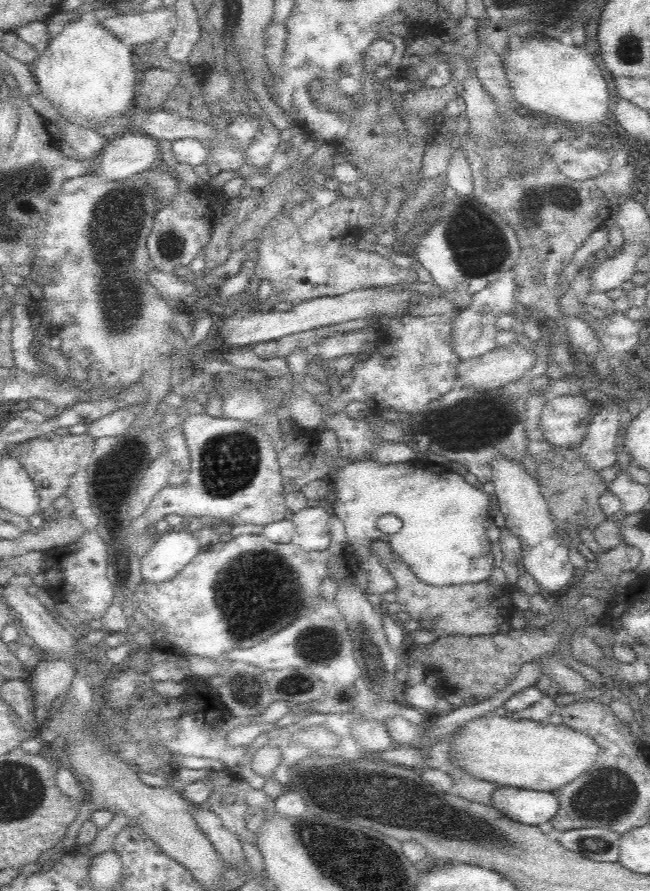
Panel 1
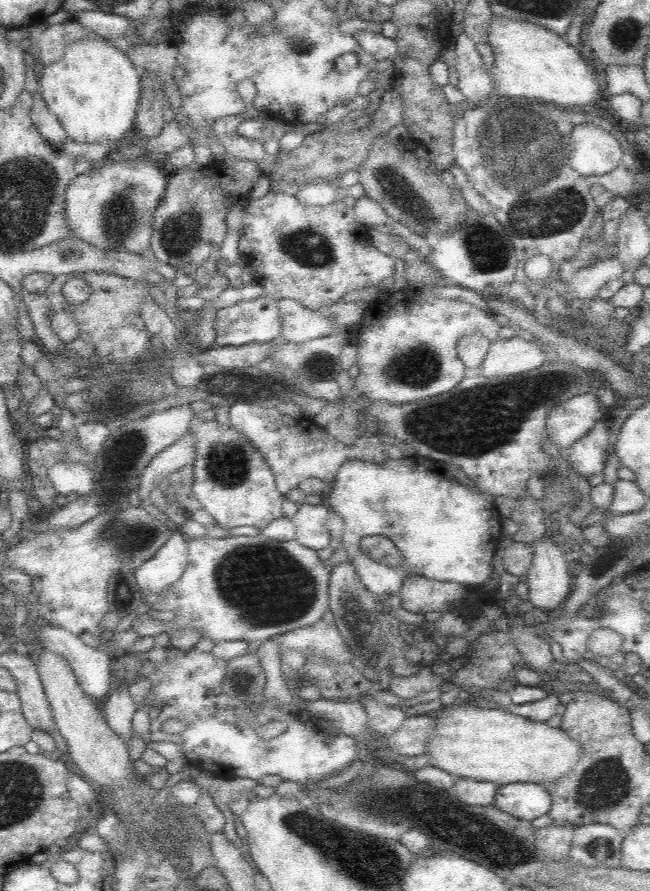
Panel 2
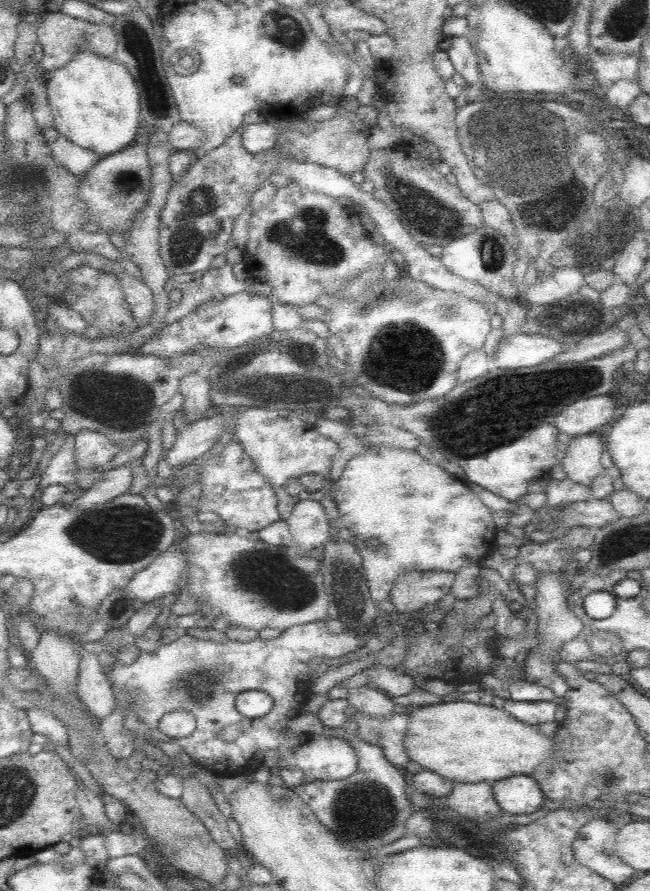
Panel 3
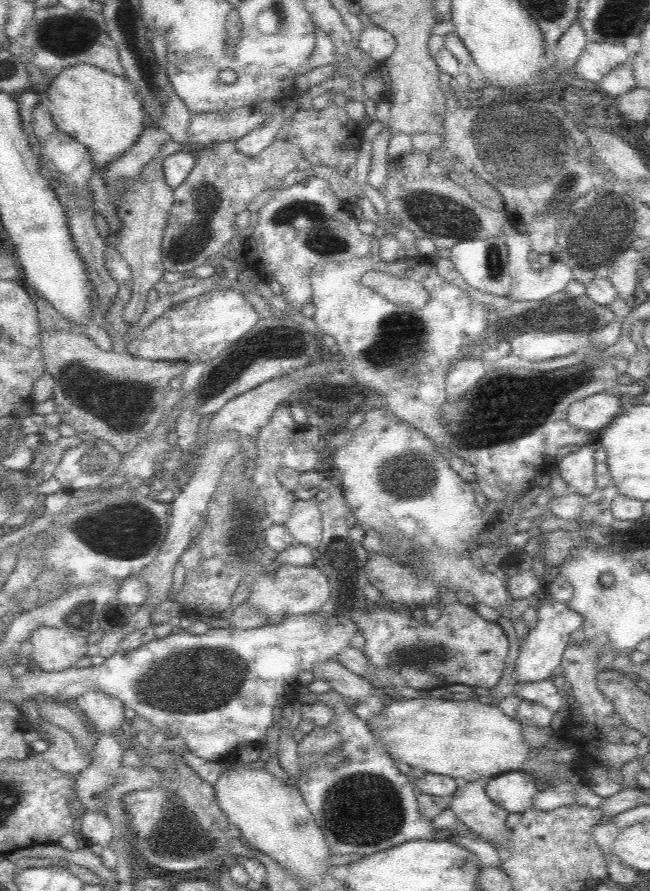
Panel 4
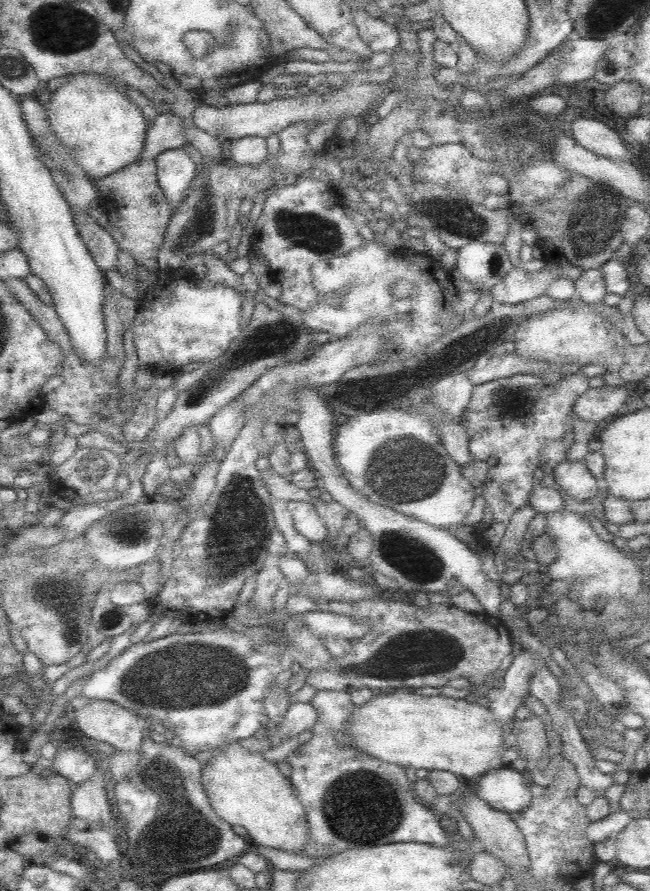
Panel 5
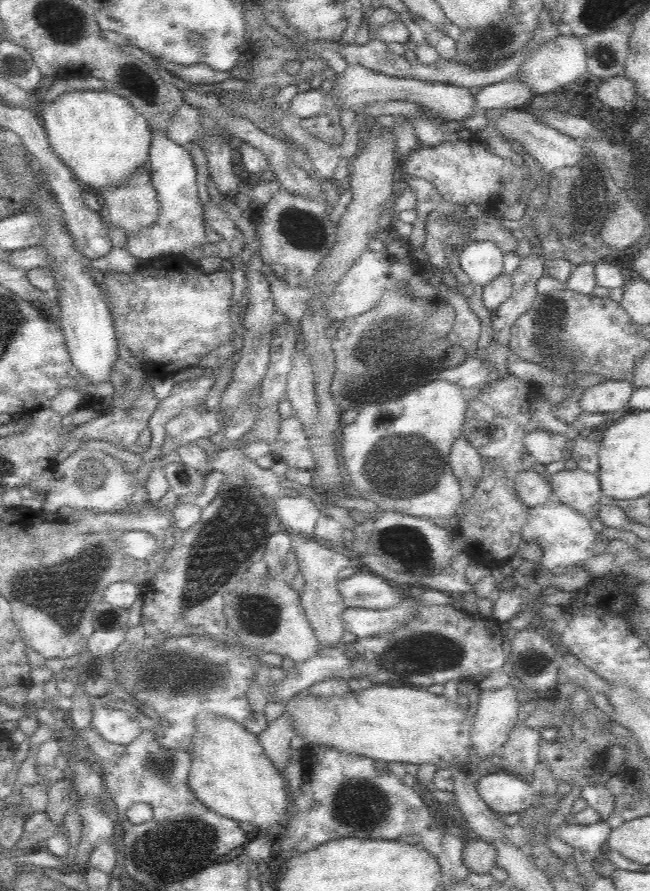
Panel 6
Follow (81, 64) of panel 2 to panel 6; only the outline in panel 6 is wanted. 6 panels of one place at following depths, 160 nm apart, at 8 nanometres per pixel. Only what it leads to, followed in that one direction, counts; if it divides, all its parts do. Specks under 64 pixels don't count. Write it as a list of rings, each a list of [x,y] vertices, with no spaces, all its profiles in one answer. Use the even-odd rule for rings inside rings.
[[[68,89],[54,102],[38,103],[38,110],[52,151],[70,168],[75,181],[81,186],[102,189],[104,186],[122,184],[149,160],[152,130],[132,104],[122,96],[106,90]]]

